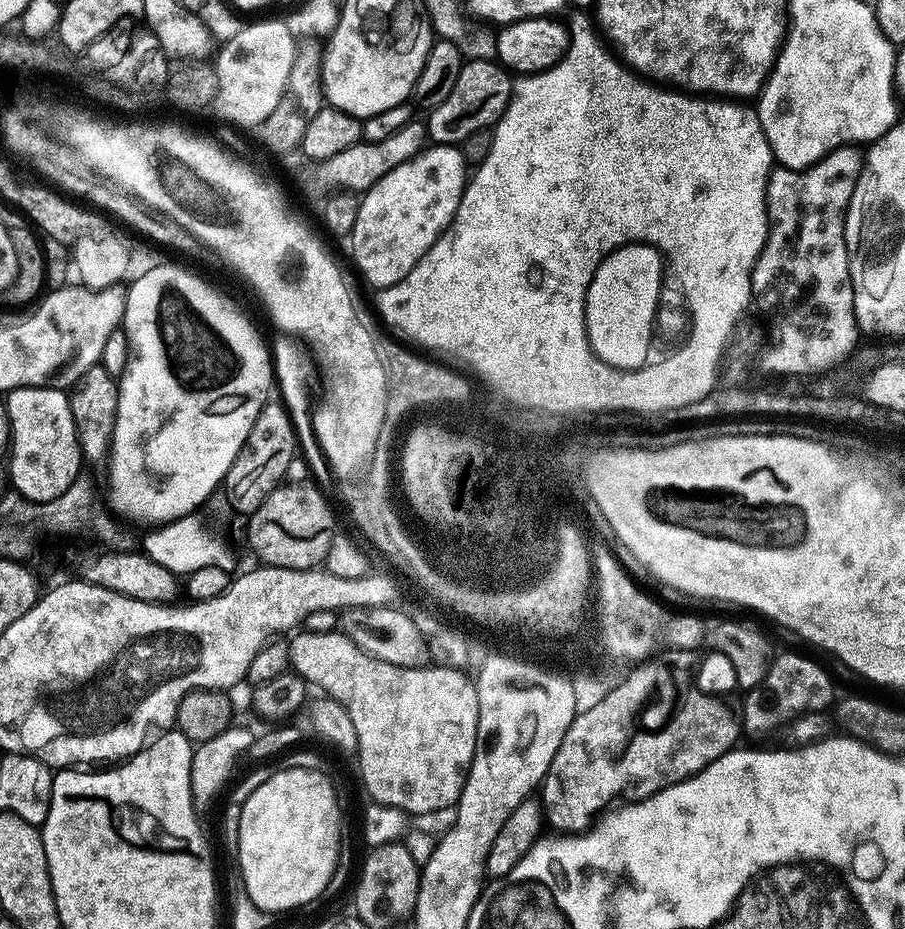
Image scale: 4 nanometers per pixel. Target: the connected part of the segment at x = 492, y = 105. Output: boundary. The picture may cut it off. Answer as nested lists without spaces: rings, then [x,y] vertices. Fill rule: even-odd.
[[[495,59],[467,61],[460,68],[458,82],[454,82],[454,90],[450,90],[450,94],[446,94],[446,98],[442,103],[427,113],[428,140],[432,144],[460,146],[463,145],[463,140],[470,139],[475,132],[480,132],[483,128],[491,129],[503,115],[504,111],[507,110],[507,106],[512,100],[513,81],[513,77]]]

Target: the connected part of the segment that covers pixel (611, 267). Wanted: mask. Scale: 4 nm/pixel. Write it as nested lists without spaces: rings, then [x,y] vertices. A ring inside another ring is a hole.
[[[628,244],[616,252],[611,252],[598,266],[594,278],[586,294],[584,307],[584,321],[588,331],[588,341],[596,356],[611,368],[631,370],[642,368],[649,363],[648,351],[652,348],[652,324],[657,323],[656,308],[659,306],[659,296],[666,268],[662,257],[655,248],[647,244]]]

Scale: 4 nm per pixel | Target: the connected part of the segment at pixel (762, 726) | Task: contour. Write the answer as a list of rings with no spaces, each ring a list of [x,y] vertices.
[[[784,652],[768,665],[768,672],[760,685],[751,689],[744,700],[742,724],[752,732],[766,732],[779,724],[795,721],[810,712],[824,712],[833,703],[832,680],[820,664],[799,656],[796,652]]]

